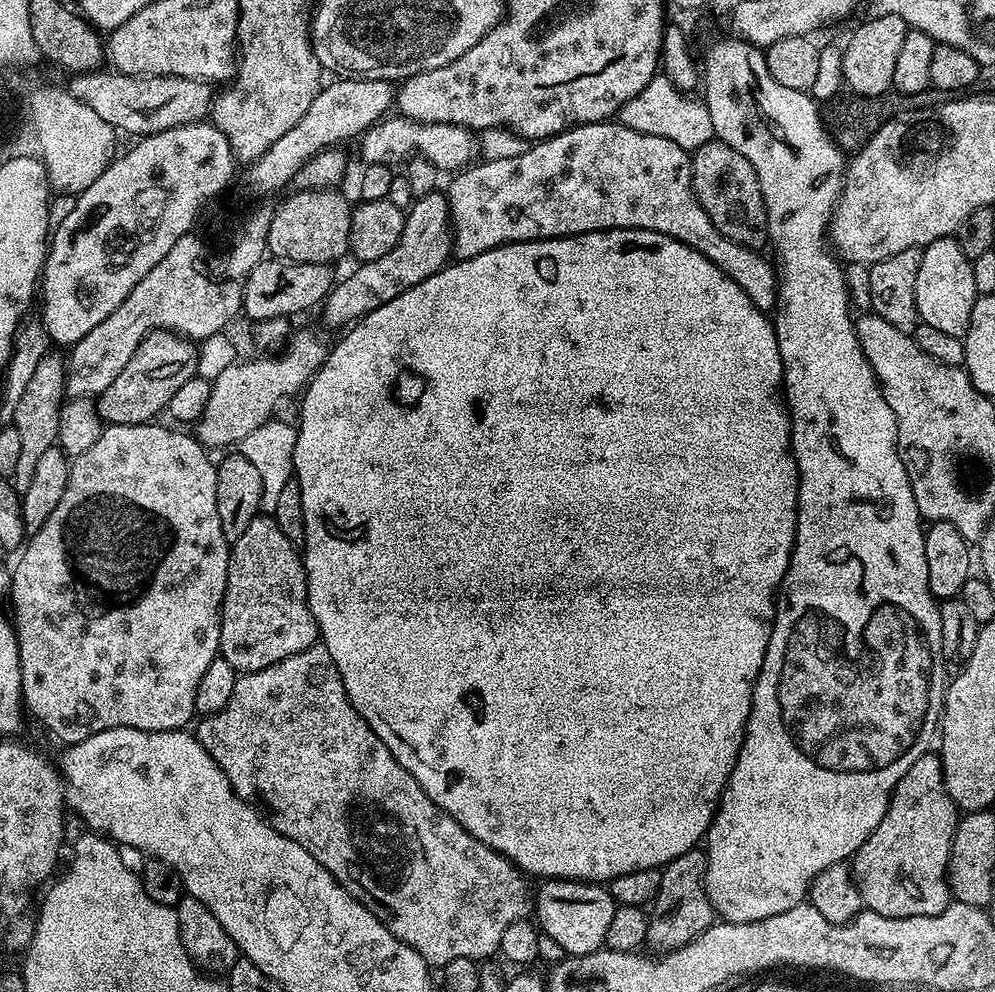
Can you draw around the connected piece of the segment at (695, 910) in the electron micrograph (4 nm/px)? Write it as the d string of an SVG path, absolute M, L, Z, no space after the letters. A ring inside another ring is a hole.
M699 847L674 858L662 869L660 893L650 908L647 947L652 950L671 950L686 946L714 922L714 909L704 889L707 855Z

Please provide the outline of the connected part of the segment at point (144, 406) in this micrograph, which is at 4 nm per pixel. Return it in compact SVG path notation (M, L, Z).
M157 330L146 334L134 350L134 358L126 362L122 374L106 386L106 390L96 400L96 409L105 425L147 424L155 421L161 411L178 394L179 387L197 375L197 345L188 337L171 330Z

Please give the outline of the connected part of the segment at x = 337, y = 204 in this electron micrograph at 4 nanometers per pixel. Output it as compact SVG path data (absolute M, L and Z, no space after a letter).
M310 188L307 190L293 191L293 196L288 196L280 205L275 205L272 213L272 221L268 227L268 252L277 260L289 260L290 262L314 262L315 264L331 264L335 265L336 260L340 260L345 255L349 255L350 249L348 243L350 242L350 222L352 221L352 209L354 207L353 201L348 201L346 197L340 193L336 188Z

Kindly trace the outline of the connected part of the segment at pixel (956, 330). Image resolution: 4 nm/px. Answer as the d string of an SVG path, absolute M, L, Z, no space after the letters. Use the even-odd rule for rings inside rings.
M943 236L924 245L922 266L918 266L918 282L914 289L918 314L923 323L935 326L946 334L964 337L970 326L970 314L974 314L977 295L972 261L962 254L962 246L958 246L956 239Z

